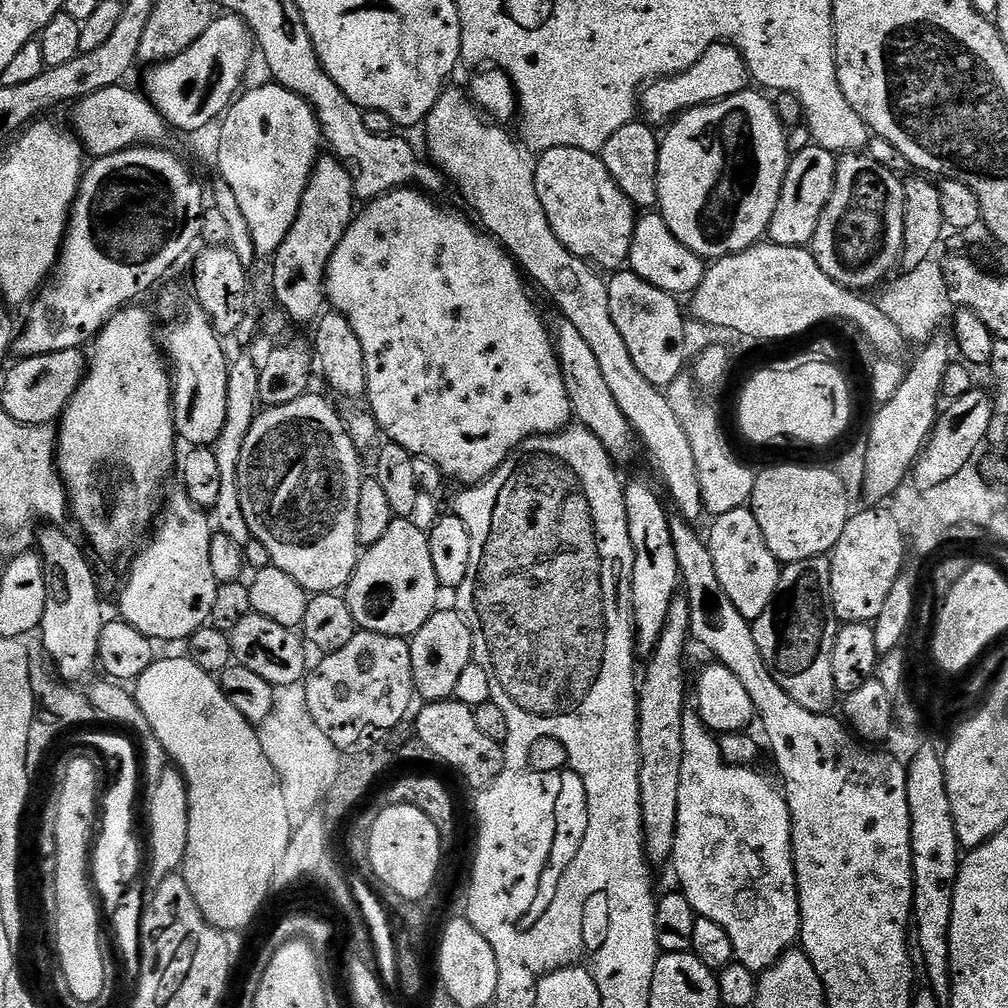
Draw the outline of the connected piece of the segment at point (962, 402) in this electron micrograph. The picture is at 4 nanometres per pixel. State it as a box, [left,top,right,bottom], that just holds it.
[914,386,994,492]

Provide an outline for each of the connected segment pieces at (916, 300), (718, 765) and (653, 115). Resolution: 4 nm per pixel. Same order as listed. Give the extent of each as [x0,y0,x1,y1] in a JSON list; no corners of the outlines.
[[878,259,952,344],[671,710,800,974],[638,42,750,126]]

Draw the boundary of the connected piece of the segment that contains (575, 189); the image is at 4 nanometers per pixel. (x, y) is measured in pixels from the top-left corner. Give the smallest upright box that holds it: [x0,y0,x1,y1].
[534,148,638,273]

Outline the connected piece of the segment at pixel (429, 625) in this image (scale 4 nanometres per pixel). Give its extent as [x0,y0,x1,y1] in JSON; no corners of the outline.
[410,610,473,701]

